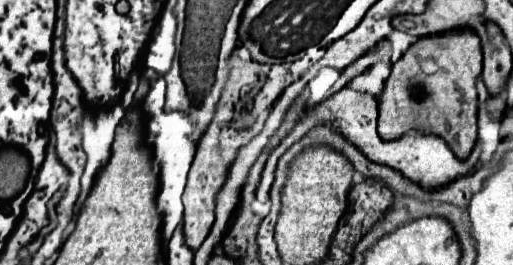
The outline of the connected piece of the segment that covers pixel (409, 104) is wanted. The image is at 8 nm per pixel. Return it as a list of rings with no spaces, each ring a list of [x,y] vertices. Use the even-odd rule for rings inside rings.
[[[448,32],[418,40],[392,66],[392,74],[380,96],[378,134],[384,140],[398,140],[410,130],[432,132],[440,136],[458,160],[466,160],[478,138],[478,90],[476,80],[482,72],[480,38],[470,32]],[[434,60],[440,68],[434,74],[424,74],[420,64]]]

